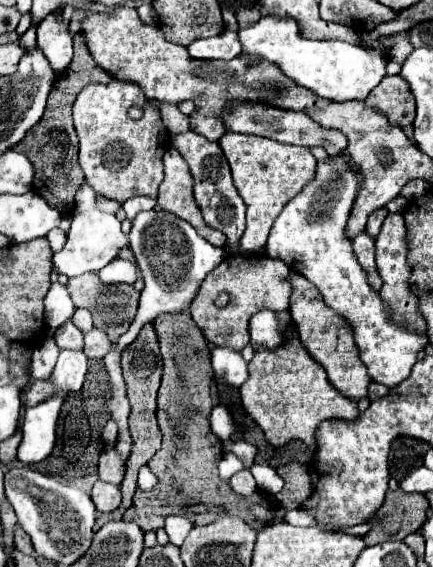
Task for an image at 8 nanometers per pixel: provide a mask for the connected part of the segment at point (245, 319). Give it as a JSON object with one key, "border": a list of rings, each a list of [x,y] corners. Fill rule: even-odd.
{"border":[[[265,254],[251,256],[227,256],[207,278],[203,280],[199,294],[191,304],[191,316],[195,324],[201,328],[203,336],[213,346],[227,346],[231,350],[241,352],[249,344],[249,318],[261,308],[269,308],[273,312],[283,312],[289,308],[291,298],[291,268],[285,262],[265,258]],[[227,294],[229,302],[225,306],[217,306],[217,296]]]}

